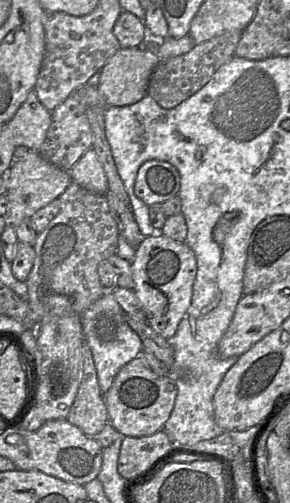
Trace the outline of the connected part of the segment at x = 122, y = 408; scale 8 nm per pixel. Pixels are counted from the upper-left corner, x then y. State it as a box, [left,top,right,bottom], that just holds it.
[103,357,177,437]

